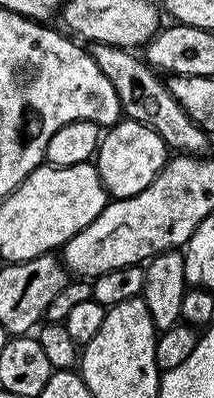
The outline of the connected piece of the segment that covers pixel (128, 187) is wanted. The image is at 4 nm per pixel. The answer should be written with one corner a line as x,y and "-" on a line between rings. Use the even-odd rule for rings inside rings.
121,119
101,136
94,164
109,198
119,199
146,191
170,160
170,150
162,138
150,127
137,121

